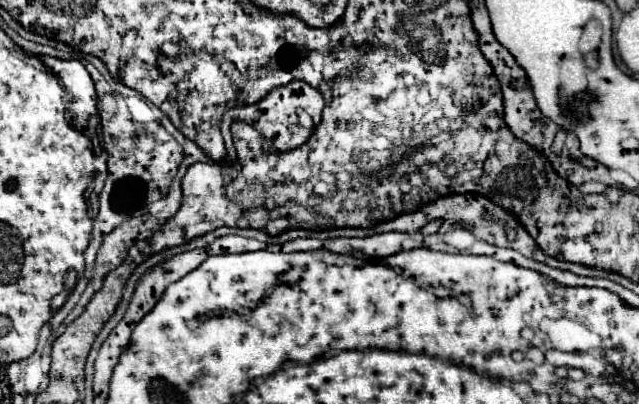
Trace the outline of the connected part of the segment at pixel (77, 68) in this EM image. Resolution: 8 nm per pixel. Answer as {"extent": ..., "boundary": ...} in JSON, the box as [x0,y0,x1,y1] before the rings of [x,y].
{"extent":[42,56,98,120],"boundary":[[[42,56],[42,60],[64,82],[66,92],[70,92],[74,96],[74,102],[68,104],[72,120],[82,118],[84,114],[88,116],[88,112],[92,112],[98,102],[94,82],[92,82],[88,70],[78,60],[60,60],[60,58],[52,58],[52,56]]]}

